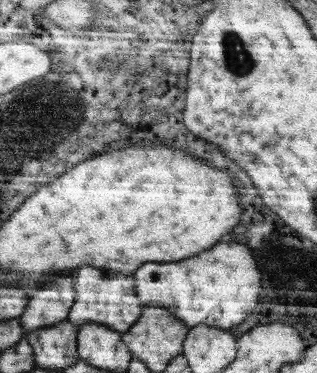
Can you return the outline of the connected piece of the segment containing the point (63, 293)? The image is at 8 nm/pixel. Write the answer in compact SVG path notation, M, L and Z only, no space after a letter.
M56 279L54 283L36 289L33 297L29 298L24 313L19 317L24 335L44 327L56 326L64 322L71 307L75 305L72 279Z

